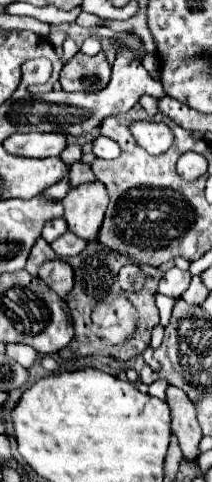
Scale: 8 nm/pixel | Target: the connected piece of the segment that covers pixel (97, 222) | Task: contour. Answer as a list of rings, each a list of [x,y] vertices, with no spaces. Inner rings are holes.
[[[100,181],[70,189],[62,199],[62,205],[64,219],[74,235],[82,237],[84,241],[92,241],[98,237],[108,205],[106,187]]]

